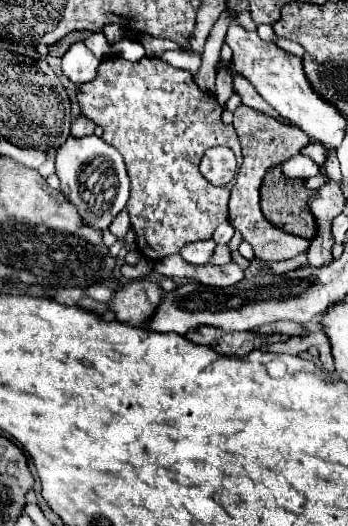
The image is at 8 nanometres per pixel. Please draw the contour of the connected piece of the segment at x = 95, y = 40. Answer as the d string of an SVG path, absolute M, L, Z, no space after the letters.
M101 31L89 35L83 43L85 43L85 45L93 51L93 55L97 55L97 57L109 57L109 55L111 55L111 45L107 43L107 39L105 39L105 35L103 35Z

